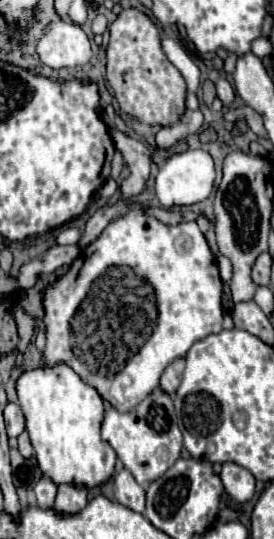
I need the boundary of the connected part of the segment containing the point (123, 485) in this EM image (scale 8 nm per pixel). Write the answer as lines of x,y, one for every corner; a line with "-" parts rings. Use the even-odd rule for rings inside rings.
120,469
114,475
114,499
132,511
144,513
144,503
146,503
146,491
144,487
130,475
130,471

